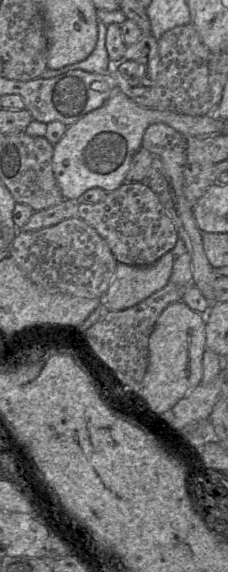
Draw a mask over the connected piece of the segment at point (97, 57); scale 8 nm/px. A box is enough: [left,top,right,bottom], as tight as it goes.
[40,19,113,78]

